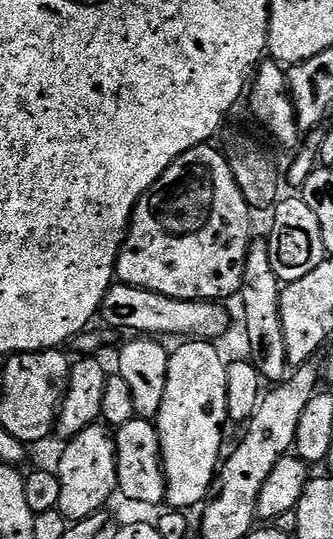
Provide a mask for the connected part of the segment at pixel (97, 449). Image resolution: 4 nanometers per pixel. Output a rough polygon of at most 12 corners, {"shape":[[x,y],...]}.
{"shape":[[98,423],[55,464],[65,520],[102,512],[117,487],[117,442]]}

